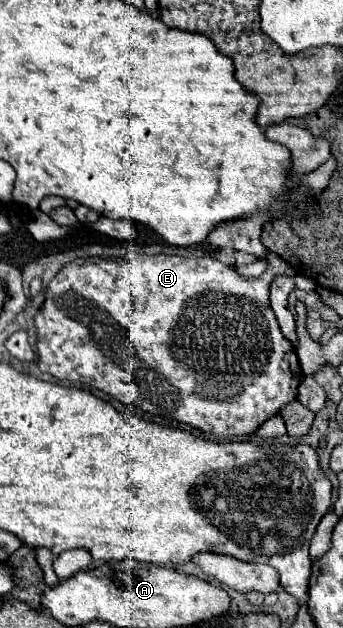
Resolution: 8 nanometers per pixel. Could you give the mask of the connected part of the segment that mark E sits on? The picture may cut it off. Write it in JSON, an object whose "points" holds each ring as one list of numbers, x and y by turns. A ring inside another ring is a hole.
{"points":[[128,254,124,258,80,258,70,264,66,264,48,284,46,288,46,300,42,308,38,310,34,322,36,322,36,334,38,334,38,366,42,372,52,374,58,380,68,380,74,384,84,384,88,388,98,388,106,392,112,398,118,398,122,404,140,408,142,412,170,418,182,424,188,424,204,434,214,434,216,438,234,438,234,436,246,436,254,432,264,420,276,416,292,398,298,396,298,384,304,378,304,372,300,368,300,362,292,350,292,344,282,336,276,314,270,306,270,286,278,274,293,276,292,268,280,256,268,258,268,270,260,278,244,278,238,274,236,266,226,266,220,260,214,260,210,256,204,258,182,258,182,256,170,256,170,254]]}

